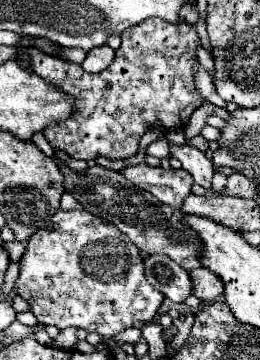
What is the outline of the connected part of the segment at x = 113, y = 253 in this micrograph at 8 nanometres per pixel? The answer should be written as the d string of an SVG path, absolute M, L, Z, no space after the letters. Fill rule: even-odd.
M58 210L46 228L30 236L26 252L20 260L16 292L30 302L30 312L40 324L56 326L58 330L74 326L102 336L116 336L122 330L132 328L134 322L154 320L164 300L164 296L148 284L140 250L132 244L132 240L128 240L128 236L124 236L116 226L84 210Z

